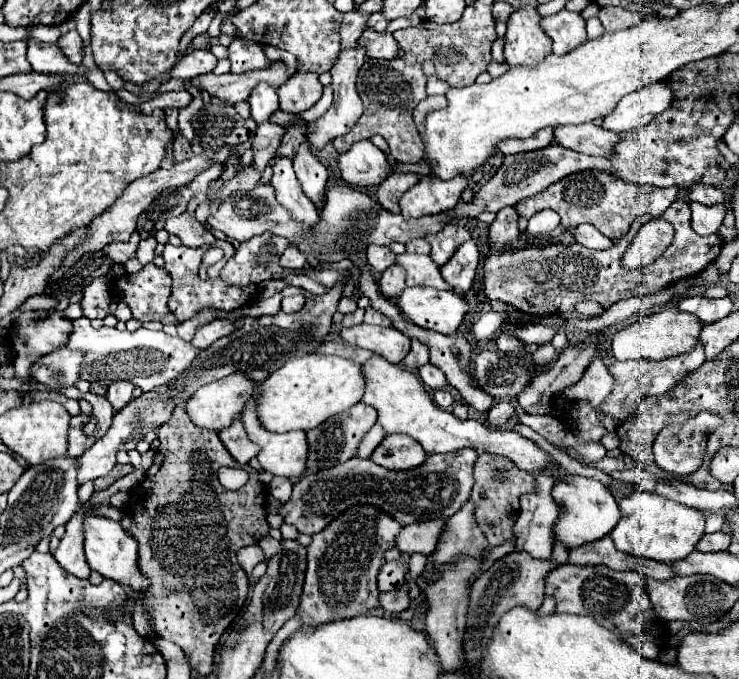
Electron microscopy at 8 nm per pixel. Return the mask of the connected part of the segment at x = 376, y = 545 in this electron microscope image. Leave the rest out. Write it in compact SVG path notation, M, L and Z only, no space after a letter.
M357 506L333 520L323 532L313 534L313 542L307 546L307 574L297 608L303 630L361 616L379 608L377 574L385 564L383 554L395 546L399 530L401 526L391 516L385 516L385 512Z

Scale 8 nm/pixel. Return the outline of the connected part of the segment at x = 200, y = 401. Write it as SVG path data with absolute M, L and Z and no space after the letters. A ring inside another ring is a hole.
M237 372L237 374L231 374L227 378L221 378L221 380L215 380L211 384L205 384L201 386L185 404L191 420L201 426L201 428L209 428L209 430L215 430L215 432L221 432L225 428L231 426L231 422L235 418L241 416L243 412L243 406L245 402L253 396L255 392L255 382L251 378L247 378L243 372Z

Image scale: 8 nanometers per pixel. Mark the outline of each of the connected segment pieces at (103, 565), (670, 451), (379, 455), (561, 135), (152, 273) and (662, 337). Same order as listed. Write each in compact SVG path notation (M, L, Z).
M89 516L85 520L85 556L91 566L91 570L99 572L103 578L115 580L119 584L125 584L133 588L135 592L145 592L149 586L147 576L139 570L137 564L137 540L123 530L123 526L115 520L109 518L99 518L99 516Z
M699 412L697 416L693 416L683 424L665 426L653 442L653 456L657 466L677 476L689 476L691 472L695 472L703 462L703 454L707 450L707 438L717 426L721 426L721 418L713 412Z
M385 436L371 454L373 462L393 470L417 468L425 458L427 454L421 444L417 444L417 440L409 440L409 436Z
M591 122L581 126L555 128L555 142L561 144L563 148L589 154L589 156L603 156L603 158L615 154L615 146L617 142L621 142L621 136L623 134L609 132Z
M147 264L141 272L127 274L119 282L115 282L113 290L119 298L123 298L129 304L133 318L141 322L159 320L161 324L179 326L179 320L167 308L171 280L165 268Z
M663 310L657 314L651 314L623 330L619 330L613 336L613 356L617 360L665 360L675 358L681 354L691 352L697 346L699 332L703 328L703 322L687 312L675 312L675 310Z

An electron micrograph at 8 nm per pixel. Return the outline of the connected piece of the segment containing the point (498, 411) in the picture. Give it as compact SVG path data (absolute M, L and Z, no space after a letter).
M497 402L491 410L489 410L489 414L487 414L487 422L489 422L489 426L493 426L493 428L501 428L501 426L505 426L507 424L507 420L513 416L513 406L511 406L511 402Z

